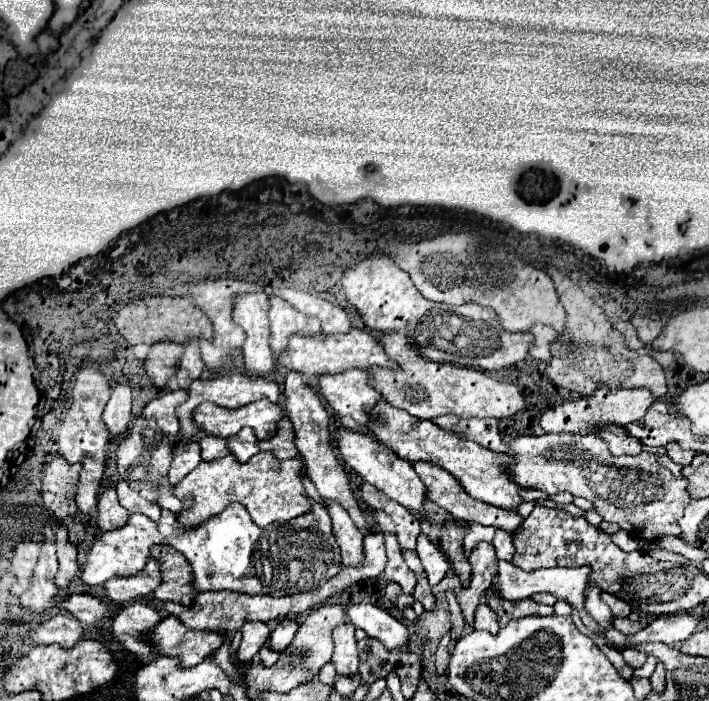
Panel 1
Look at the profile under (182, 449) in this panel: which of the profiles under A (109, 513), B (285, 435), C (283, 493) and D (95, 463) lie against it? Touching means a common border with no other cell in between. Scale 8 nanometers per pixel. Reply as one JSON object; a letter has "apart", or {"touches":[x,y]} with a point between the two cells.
{"A":"apart","B":"apart","C":{"touches":[188,473]},"D":"apart"}

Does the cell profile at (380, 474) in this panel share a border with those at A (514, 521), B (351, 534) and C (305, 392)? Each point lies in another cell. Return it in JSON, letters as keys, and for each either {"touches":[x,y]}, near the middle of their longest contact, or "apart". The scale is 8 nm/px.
{"A":{"touches":[420,479]},"B":"apart","C":{"touches":[337,450]}}

